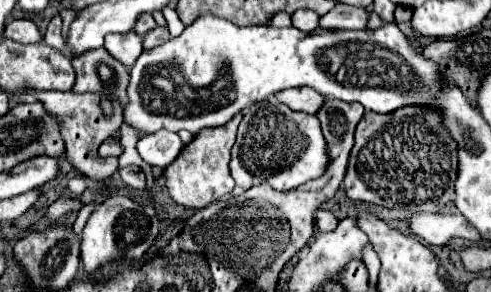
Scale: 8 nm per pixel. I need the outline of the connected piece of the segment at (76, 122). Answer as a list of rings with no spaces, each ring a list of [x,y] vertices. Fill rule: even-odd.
[[[35,91],[33,97],[37,101],[41,101],[51,115],[59,117],[61,133],[63,133],[63,139],[65,139],[65,145],[67,145],[65,157],[79,173],[83,173],[85,177],[89,177],[93,181],[101,181],[101,179],[105,179],[105,177],[109,177],[117,171],[117,157],[101,159],[97,155],[97,147],[105,139],[109,139],[111,133],[115,133],[123,123],[123,113],[119,111],[119,105],[113,99],[111,99],[111,103],[113,103],[115,113],[113,113],[111,119],[105,119],[101,109],[99,109],[101,95],[93,95],[93,93],[77,95],[77,93],[71,93],[71,91],[67,91],[67,93],[61,93],[61,91]]]

